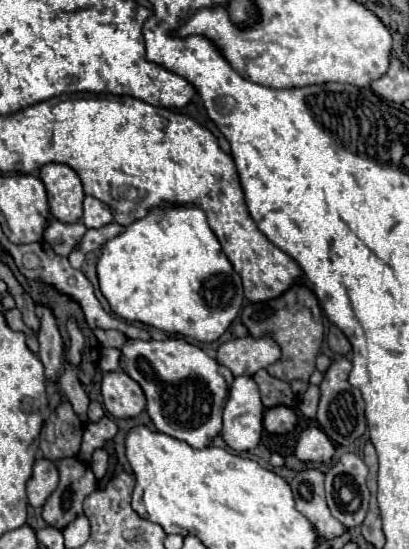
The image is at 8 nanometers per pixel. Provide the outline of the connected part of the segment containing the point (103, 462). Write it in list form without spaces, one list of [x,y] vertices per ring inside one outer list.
[[[95,450],[91,458],[91,470],[95,472],[95,478],[101,480],[107,472],[107,452],[105,450]]]

